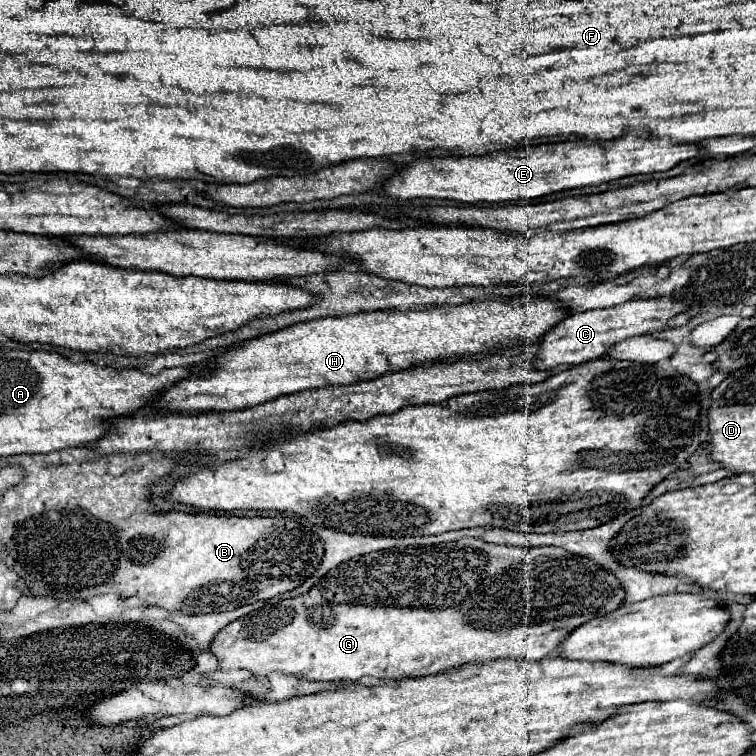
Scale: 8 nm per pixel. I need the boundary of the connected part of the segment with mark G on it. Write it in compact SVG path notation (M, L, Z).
M452 532L438 534L438 536L424 536L418 540L418 546L402 546L402 548L390 548L380 552L364 554L362 558L352 558L348 562L342 562L334 570L330 570L318 584L314 584L308 592L290 598L280 600L276 604L260 608L260 612L250 612L244 618L238 618L230 622L226 628L222 628L214 640L208 646L208 652L212 652L218 660L218 670L248 670L254 676L268 676L272 672L280 674L292 674L292 676L304 676L312 682L342 682L352 680L358 682L360 678L376 678L389 684L395 684L404 678L420 678L420 676L434 676L442 672L450 672L456 668L462 668L466 664L484 664L490 660L500 658L530 658L530 660L542 660L548 654L556 652L560 642L568 632L578 628L580 624L592 620L598 614L612 612L618 608L624 600L624 592L620 590L620 584L614 576L606 574L596 562L572 556L560 548L542 546L542 548L520 548L520 546L498 546L488 544L480 538L456 538L452 540Z

